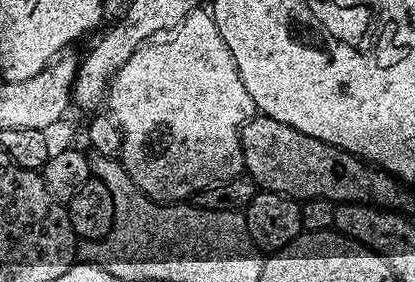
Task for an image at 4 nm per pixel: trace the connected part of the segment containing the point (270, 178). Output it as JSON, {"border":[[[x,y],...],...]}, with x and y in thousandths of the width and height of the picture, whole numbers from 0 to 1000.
{"border":[[[629,401],[614,404],[583,447],[583,574],[590,603],[624,667],[663,677],[677,691],[701,691],[706,706],[795,706],[807,727],[817,720],[887,720],[906,734],[947,738],[949,660],[954,638],[935,606],[904,592],[814,521],[790,514],[781,500],[761,500],[761,486],[742,486],[675,429]]]}

